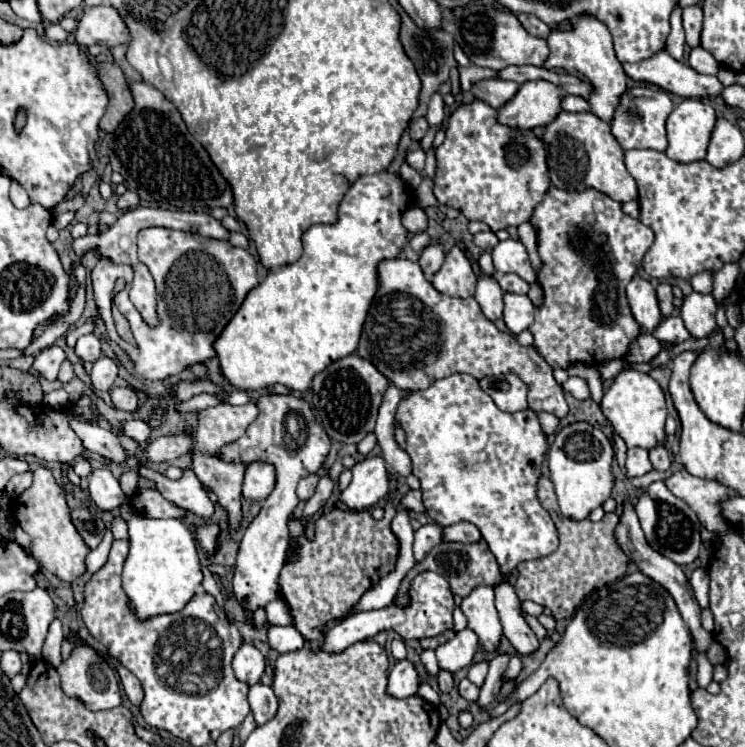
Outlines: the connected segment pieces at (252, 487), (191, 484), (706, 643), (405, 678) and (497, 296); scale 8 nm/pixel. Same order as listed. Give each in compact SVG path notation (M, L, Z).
M251 463L245 471L243 497L247 501L263 501L275 487L275 469L267 463Z
M139 465L139 475L153 481L157 491L177 507L183 507L185 511L191 511L203 521L209 521L213 517L215 505L209 501L205 489L201 487L201 481L191 469L183 469L183 477L179 481L171 481L165 475L153 471L147 465Z
M627 505L627 509L623 511L621 521L619 521L617 529L615 529L615 537L617 537L619 545L621 545L621 549L629 555L629 559L635 561L637 567L639 567L645 575L649 575L653 581L661 583L661 585L673 595L673 599L675 599L675 603L677 603L677 607L679 607L679 613L681 613L683 621L687 623L689 631L691 631L691 635L693 635L693 639L695 639L697 665L699 665L699 673L697 673L699 687L707 687L707 685L711 683L711 677L713 677L713 665L711 665L711 661L709 661L709 657L707 657L707 651L709 651L709 647L711 647L711 643L713 643L713 635L711 635L707 629L703 629L703 625L701 625L701 607L699 607L699 603L697 603L697 599L695 599L695 595L693 595L693 589L691 589L689 579L685 577L683 569L681 569L677 563L673 563L671 559L665 559L665 555L661 555L661 553L657 553L655 549L649 547L649 543L645 541L643 531L641 531L639 519L637 519L637 515L635 515L635 511L633 511L633 505Z
M403 659L403 661L397 661L397 665L391 669L387 691L393 697L403 699L403 697L415 695L421 683L423 683L423 677L417 673L415 665L409 659Z
M489 275L479 277L477 289L475 289L475 299L481 305L481 311L489 321L495 323L497 319L503 317L501 315L501 311L503 311L503 291L501 291L495 277L489 277Z

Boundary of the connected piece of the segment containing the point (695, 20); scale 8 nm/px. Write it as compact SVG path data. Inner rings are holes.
M691 5L683 9L683 27L685 27L685 37L689 47L699 47L701 23L703 23L703 11L699 5Z

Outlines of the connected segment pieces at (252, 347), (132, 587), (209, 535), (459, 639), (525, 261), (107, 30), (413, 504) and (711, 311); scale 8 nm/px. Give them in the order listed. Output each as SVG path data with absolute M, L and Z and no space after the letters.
M383 171L371 177L359 177L339 205L337 223L309 227L303 235L301 259L269 271L265 281L249 291L245 303L225 325L225 331L215 339L213 349L225 379L241 391L259 391L277 383L293 391L305 391L311 385L311 379L329 363L355 353L367 309L377 291L375 267L381 259L393 259L399 255L407 239L407 231L399 217L409 203L411 195L403 187L399 175Z
M135 513L129 519L129 541L131 541L131 549L123 567L123 589L129 595L137 615L141 619L147 619L159 613L181 611L185 603L195 595L195 589L203 579L199 551L189 527L181 519L149 519L141 513Z
M213 523L197 527L197 539L199 539L199 545L205 553L213 553L215 543L217 543L217 533L219 533L219 527Z
M463 629L463 631L455 633L455 637L451 641L447 641L445 645L439 645L435 649L439 669L447 669L447 671L455 673L455 671L471 665L471 659L475 655L477 647L479 647L479 639L477 639L475 631Z
M515 239L499 241L497 247L493 247L493 263L495 263L497 273L517 273L527 283L537 281L527 249L521 241L515 241Z
M97 5L89 7L83 17L79 19L77 31L73 33L79 45L103 45L103 47L117 47L129 43L129 31L125 21L111 5Z
M409 491L403 499L401 499L401 505L409 511L415 511L415 513L425 513L425 505L421 501L421 491Z
M693 291L683 299L681 319L693 337L705 337L713 333L713 329L717 327L715 311L717 311L717 303L711 293L701 295Z

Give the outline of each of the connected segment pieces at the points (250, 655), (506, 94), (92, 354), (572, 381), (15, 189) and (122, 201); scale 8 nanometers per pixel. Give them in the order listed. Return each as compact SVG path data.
M241 643L237 655L233 657L233 671L237 679L255 685L265 671L265 657L251 643Z
M485 79L481 83L473 85L473 95L487 101L491 107L499 109L503 107L509 99L513 99L513 95L519 91L519 83L515 81L497 81L497 79Z
M89 333L89 335L83 335L77 339L77 345L75 345L75 351L77 355L83 359L83 361L97 361L101 357L101 341Z
M569 377L565 383L563 383L563 389L569 391L575 399L589 399L591 393L589 393L589 385L583 377Z
M17 181L11 183L11 197L13 197L17 207L25 207L27 205L27 193L25 193L25 189Z
M127 191L125 195L121 195L119 197L119 201L117 201L117 207L119 209L133 209L133 207L137 207L139 205L139 195L135 193L135 191Z

